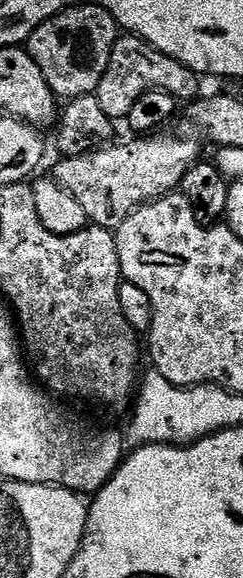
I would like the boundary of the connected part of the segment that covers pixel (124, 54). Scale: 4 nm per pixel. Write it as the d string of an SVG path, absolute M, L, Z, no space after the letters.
M122 33L112 45L112 57L108 61L108 69L104 69L104 77L96 94L104 113L108 113L110 119L121 121L129 117L132 105L136 105L136 101L140 101L140 97L149 91L163 91L179 101L199 98L198 82L200 76L191 67L185 67L180 61L168 57L168 53L160 53L160 49L139 35Z

